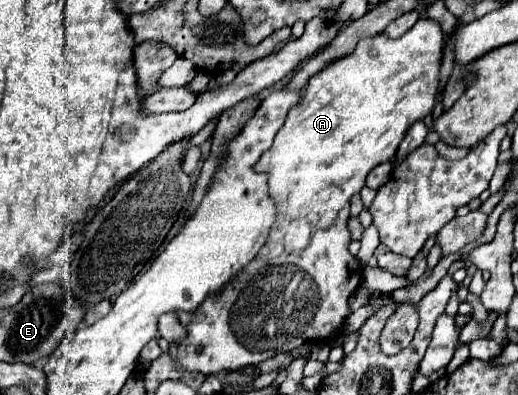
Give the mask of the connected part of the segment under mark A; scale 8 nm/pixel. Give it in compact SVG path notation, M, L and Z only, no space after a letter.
M418 19L400 39L390 39L384 33L362 39L352 55L330 63L310 79L306 95L290 109L272 147L254 165L254 171L268 177L268 195L276 203L276 221L258 257L216 297L208 297L198 305L194 313L176 313L178 321L186 325L186 337L182 343L170 343L168 353L180 373L214 375L236 371L262 363L276 353L288 353L308 343L308 339L328 339L342 331L340 325L352 313L348 301L362 283L362 265L348 251L350 197L360 193L366 175L378 163L394 159L406 129L432 111L440 81L442 47L442 29L430 19Z

